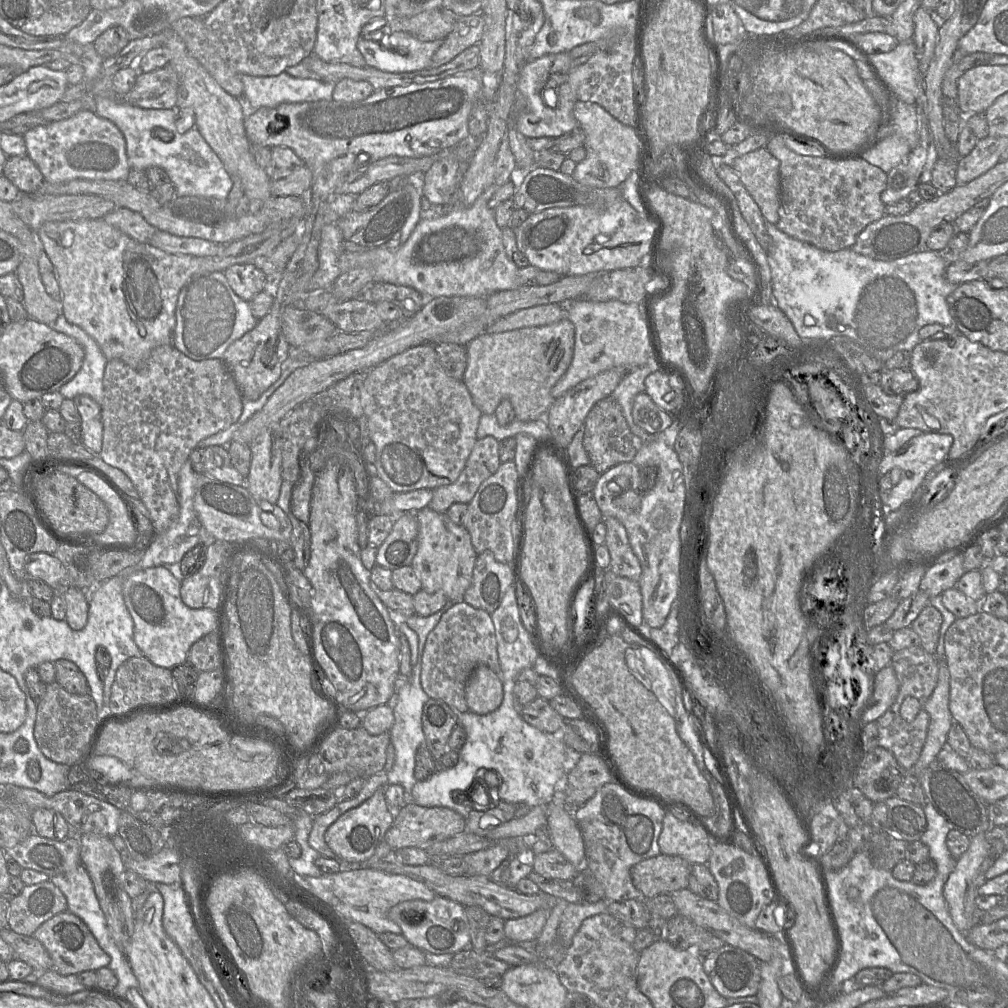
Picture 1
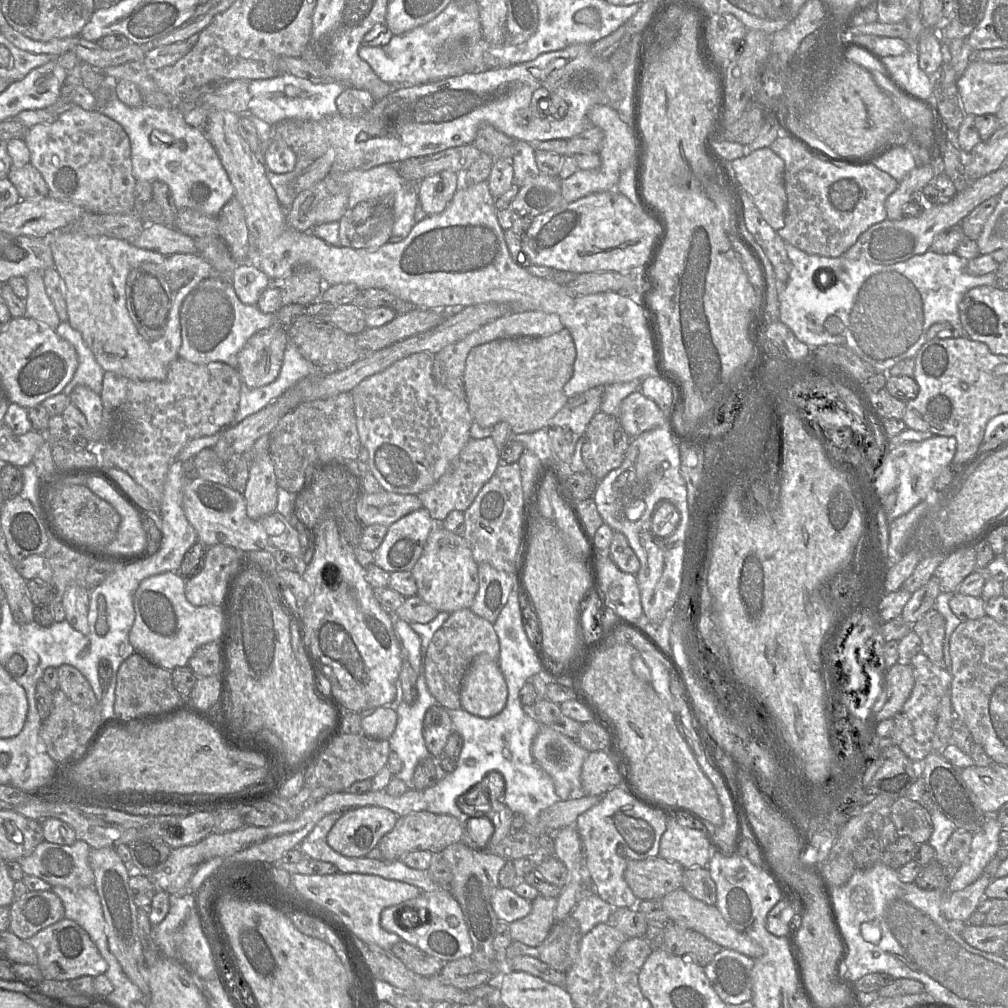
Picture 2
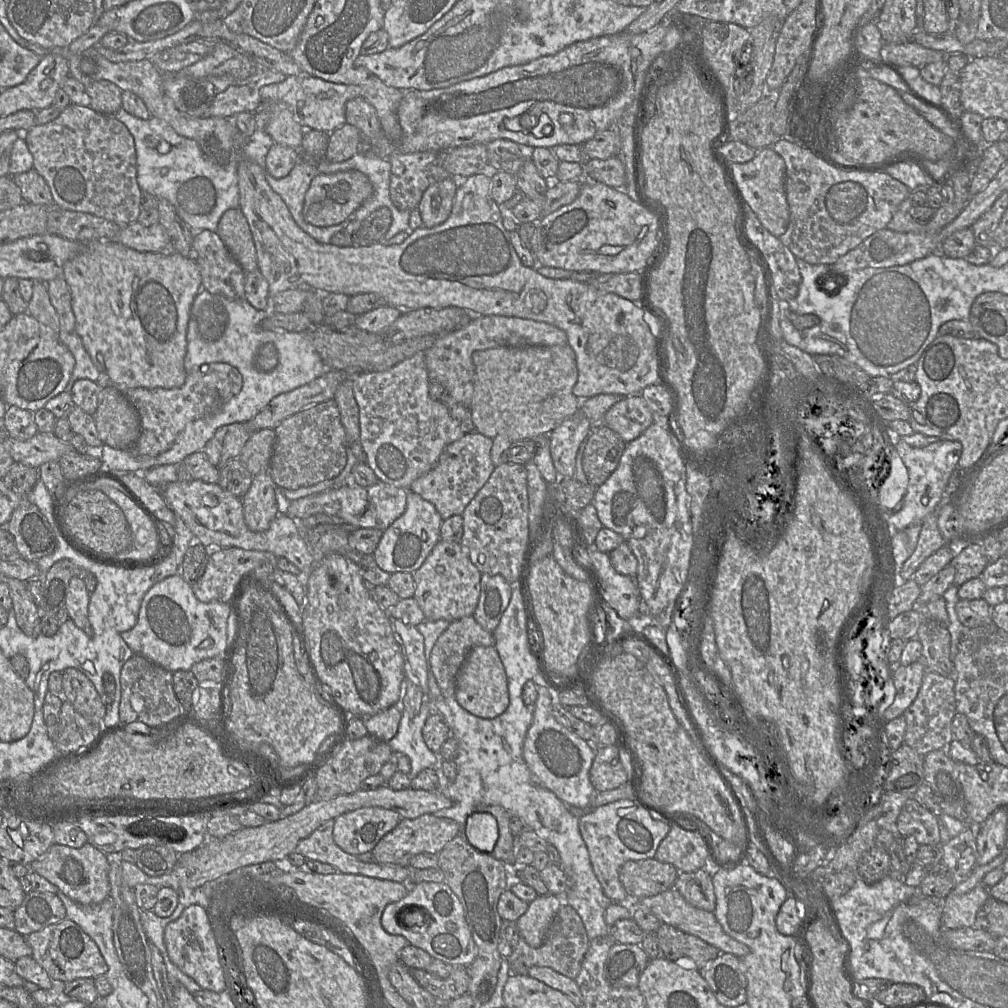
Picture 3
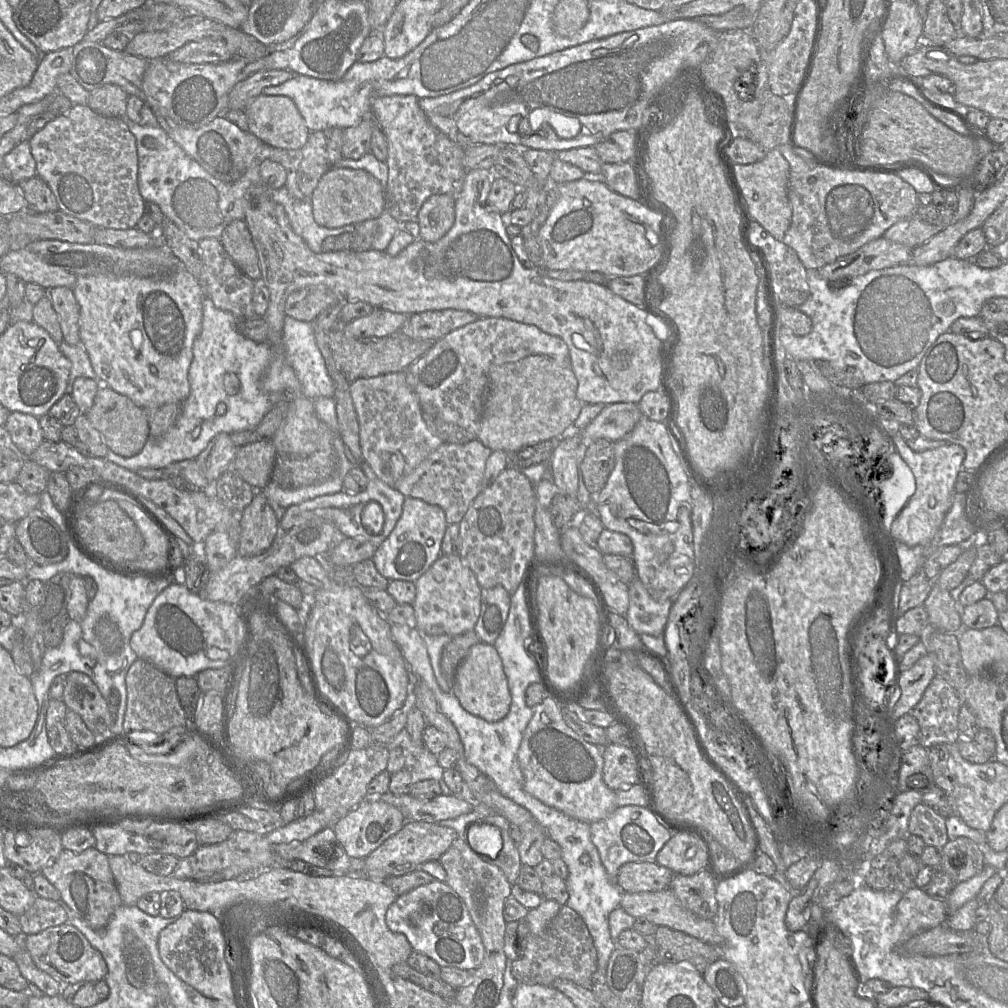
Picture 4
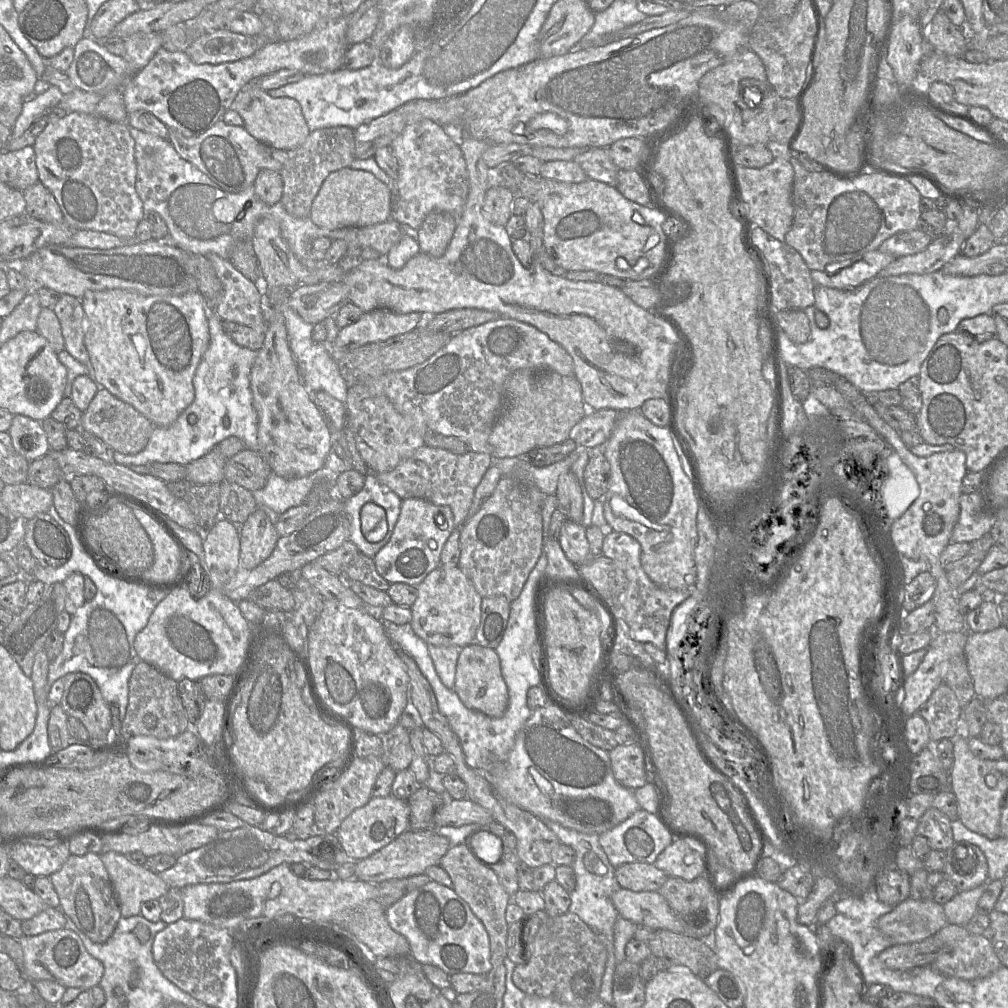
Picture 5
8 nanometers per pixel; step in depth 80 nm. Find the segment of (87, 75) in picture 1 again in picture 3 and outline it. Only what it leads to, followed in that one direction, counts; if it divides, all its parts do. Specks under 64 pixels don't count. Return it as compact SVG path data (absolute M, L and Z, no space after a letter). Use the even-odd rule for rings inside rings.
M123 107L113 116L128 128L134 138L137 183L140 189L168 200L192 233L202 230L216 232L223 213L239 207L237 158L231 158L226 164L209 160L195 140L179 135L157 117L140 119L129 114Z

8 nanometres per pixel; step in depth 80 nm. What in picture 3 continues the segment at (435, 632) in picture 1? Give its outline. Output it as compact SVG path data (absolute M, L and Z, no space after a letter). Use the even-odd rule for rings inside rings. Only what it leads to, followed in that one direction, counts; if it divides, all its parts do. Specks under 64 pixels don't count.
M473 616L450 622L437 639L430 655L430 667L444 698L455 697L459 669L469 651L476 646L494 646L494 636L483 629Z

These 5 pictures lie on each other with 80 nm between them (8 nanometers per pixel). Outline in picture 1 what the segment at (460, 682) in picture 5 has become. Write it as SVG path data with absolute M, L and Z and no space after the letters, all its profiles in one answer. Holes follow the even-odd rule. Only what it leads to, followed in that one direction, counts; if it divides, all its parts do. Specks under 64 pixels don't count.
M486 665L477 666L470 674L465 685L465 698L469 711L479 715L489 714L500 707L503 696L504 690L501 680L501 668L500 675L498 675Z

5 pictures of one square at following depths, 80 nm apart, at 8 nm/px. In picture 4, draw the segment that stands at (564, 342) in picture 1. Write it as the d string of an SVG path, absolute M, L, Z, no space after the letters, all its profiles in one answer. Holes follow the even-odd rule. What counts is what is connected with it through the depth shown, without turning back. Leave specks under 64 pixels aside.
M531 355L513 363L491 366L477 438L491 451L502 450L506 453L516 452L538 442L558 439L573 429L585 404L576 396L577 386L570 357L566 356Z

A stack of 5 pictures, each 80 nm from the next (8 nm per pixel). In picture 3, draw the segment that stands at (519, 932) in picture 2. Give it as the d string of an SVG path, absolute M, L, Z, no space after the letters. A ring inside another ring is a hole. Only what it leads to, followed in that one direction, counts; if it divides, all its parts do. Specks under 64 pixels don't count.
M538 895L529 903L527 911L515 921L521 938L531 947L540 946L562 905L563 900L559 896Z

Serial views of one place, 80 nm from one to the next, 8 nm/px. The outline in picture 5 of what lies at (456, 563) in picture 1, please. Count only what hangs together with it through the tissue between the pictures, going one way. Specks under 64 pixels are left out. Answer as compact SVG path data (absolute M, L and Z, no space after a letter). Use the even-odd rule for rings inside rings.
M441 564L417 585L417 591L417 599L411 607L411 626L417 636L422 638L427 644L435 646L457 646L463 648L474 642L481 619L482 597L458 566Z

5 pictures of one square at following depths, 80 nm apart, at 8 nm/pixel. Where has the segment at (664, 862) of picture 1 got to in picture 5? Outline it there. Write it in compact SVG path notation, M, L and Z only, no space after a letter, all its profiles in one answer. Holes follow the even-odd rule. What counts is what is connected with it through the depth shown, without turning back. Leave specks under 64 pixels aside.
M627 863L615 868L615 877L621 888L634 892L658 891L668 876L654 864Z

